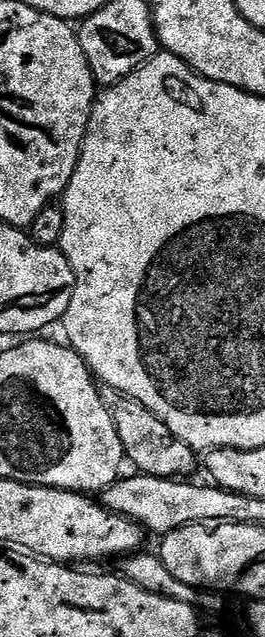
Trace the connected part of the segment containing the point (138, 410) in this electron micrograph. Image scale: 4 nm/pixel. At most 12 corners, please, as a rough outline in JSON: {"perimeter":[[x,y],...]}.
{"perimeter":[[108,386],[135,472],[185,480],[200,455],[140,401]]}

